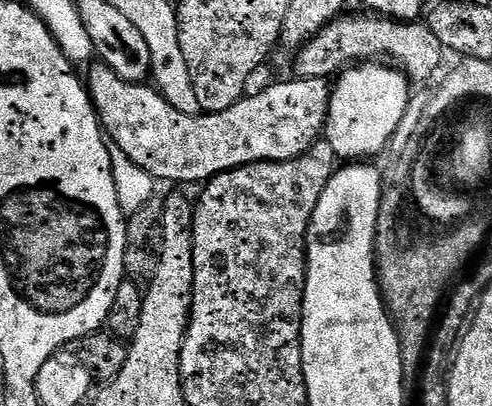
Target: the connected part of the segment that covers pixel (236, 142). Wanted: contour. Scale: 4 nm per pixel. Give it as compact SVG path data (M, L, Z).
M100 62L94 63L93 66L89 72L89 80L87 76L87 87L106 137L112 144L119 146L119 150L123 150L123 154L127 154L127 158L131 158L135 166L147 170L147 174L151 174L157 182L170 180L173 184L200 185L202 182L212 180L221 172L257 164L260 160L293 160L316 145L324 133L325 122L329 116L332 87L323 79L292 78L293 80L283 84L273 84L270 88L263 89L258 96L246 94L239 102L235 102L235 106L222 112L188 116L179 114L179 110L175 110L171 102L161 97L156 87L148 83L127 82L119 78L115 70Z

